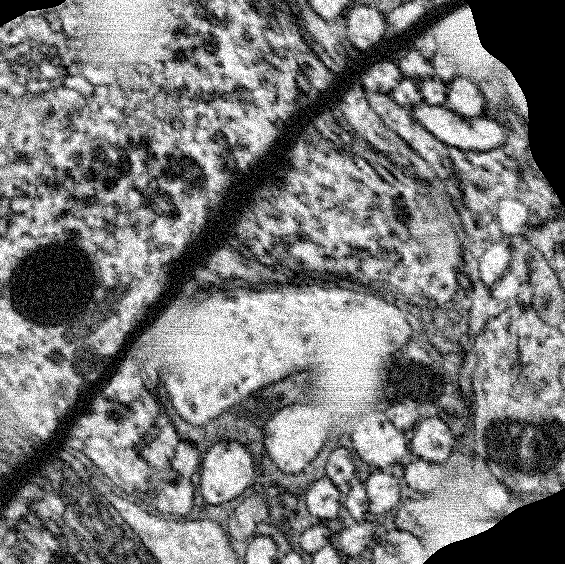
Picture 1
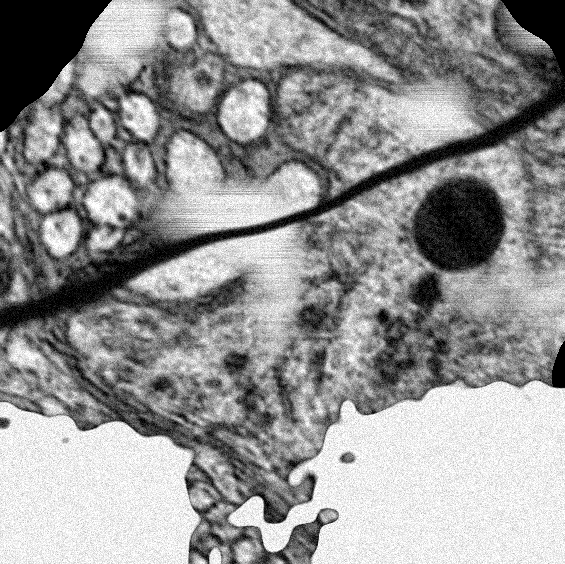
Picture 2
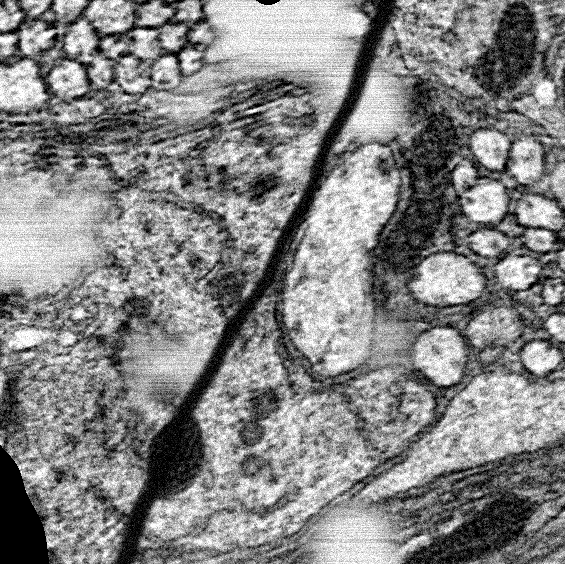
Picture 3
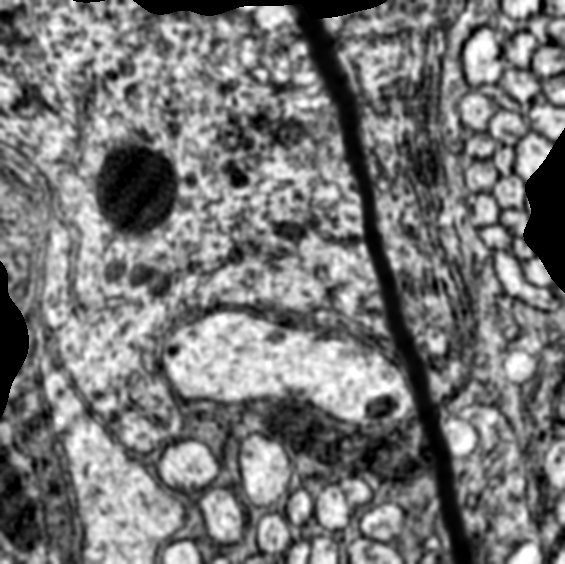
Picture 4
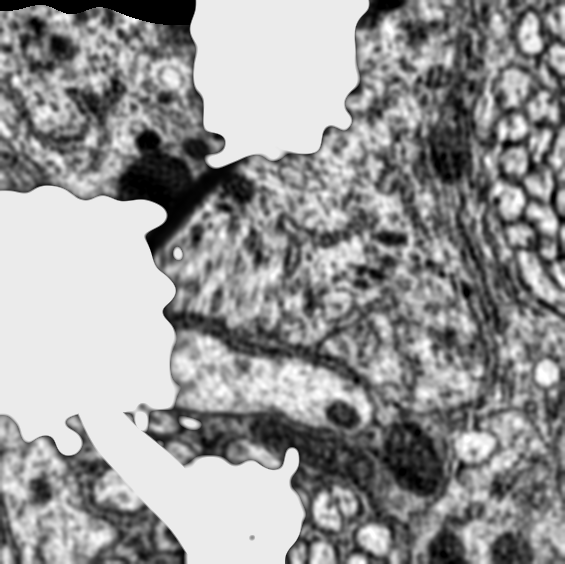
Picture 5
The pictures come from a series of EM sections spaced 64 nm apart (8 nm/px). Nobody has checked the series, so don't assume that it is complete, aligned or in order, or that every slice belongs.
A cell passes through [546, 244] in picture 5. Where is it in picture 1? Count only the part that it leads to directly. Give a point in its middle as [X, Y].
[434, 93]

